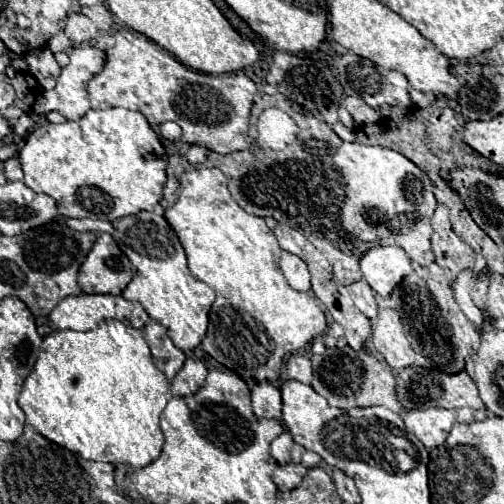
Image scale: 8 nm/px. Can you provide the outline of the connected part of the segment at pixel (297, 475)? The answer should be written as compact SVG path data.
M285 464L285 466L277 466L277 470L273 472L273 482L281 492L289 492L301 484L305 474L307 468L303 464Z

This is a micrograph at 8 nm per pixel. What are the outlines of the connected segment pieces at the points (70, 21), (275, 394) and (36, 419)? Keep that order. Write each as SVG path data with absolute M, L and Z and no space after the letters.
M71 14L67 18L67 26L65 26L65 34L69 40L83 44L83 42L93 42L97 36L97 28L93 26L93 22L83 16L83 14Z
M259 382L251 388L251 404L261 418L281 418L281 392L269 382Z
M109 320L89 332L59 330L45 336L39 358L19 394L19 406L27 416L27 424L31 424L43 438L81 454L85 460L143 468L161 454L163 434L159 416L169 398L169 380L153 364L143 334L119 320Z

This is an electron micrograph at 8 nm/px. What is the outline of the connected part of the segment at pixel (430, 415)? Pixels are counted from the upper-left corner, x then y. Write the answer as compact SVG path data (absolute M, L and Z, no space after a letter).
M419 408L407 412L403 416L403 422L407 432L413 434L419 442L423 442L425 448L431 450L447 440L455 424L455 414L443 408Z

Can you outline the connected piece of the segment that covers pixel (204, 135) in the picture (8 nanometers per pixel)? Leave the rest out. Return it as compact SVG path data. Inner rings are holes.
M131 30L115 32L115 46L105 52L103 68L87 82L87 94L91 108L123 106L127 110L141 112L151 126L173 120L181 126L181 142L197 144L207 150L229 154L235 150L247 150L249 116L255 98L255 82L245 74L221 74L211 76L195 72L143 34Z

